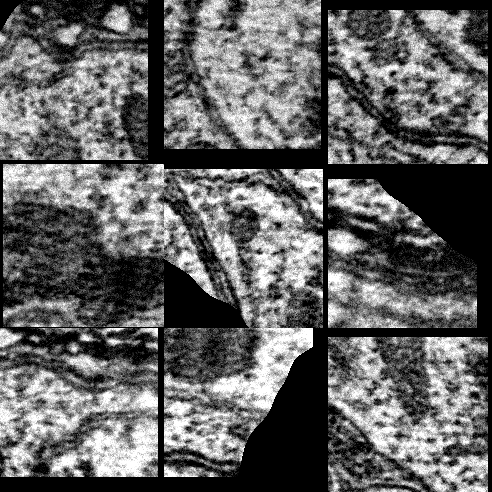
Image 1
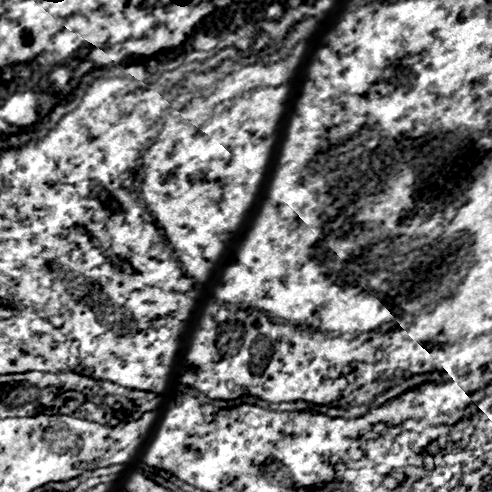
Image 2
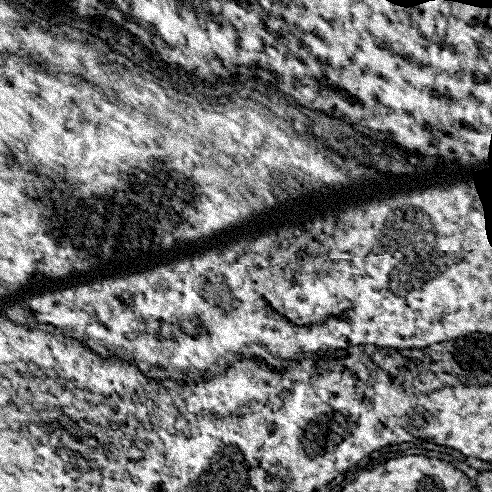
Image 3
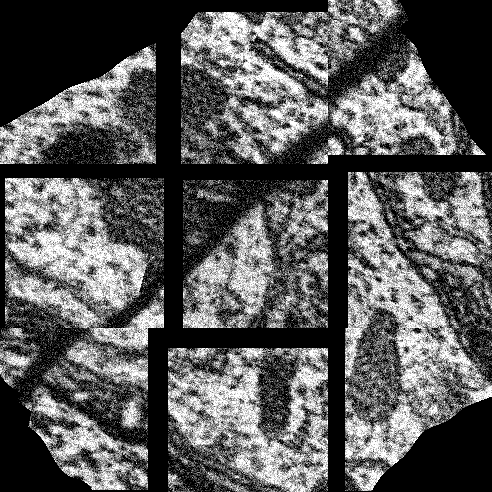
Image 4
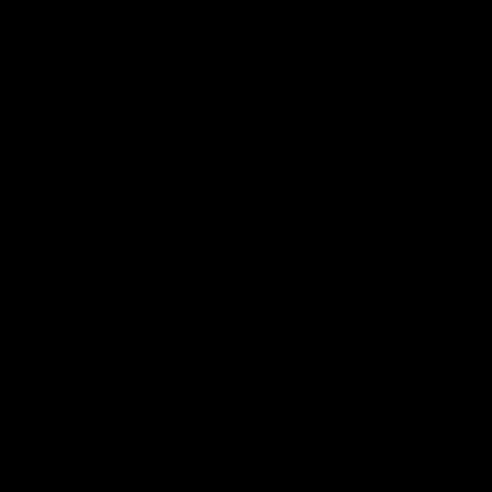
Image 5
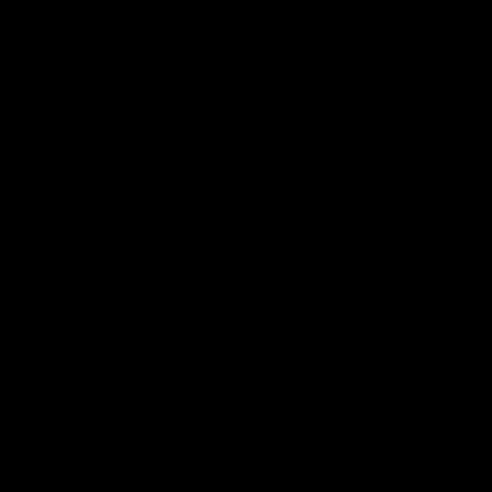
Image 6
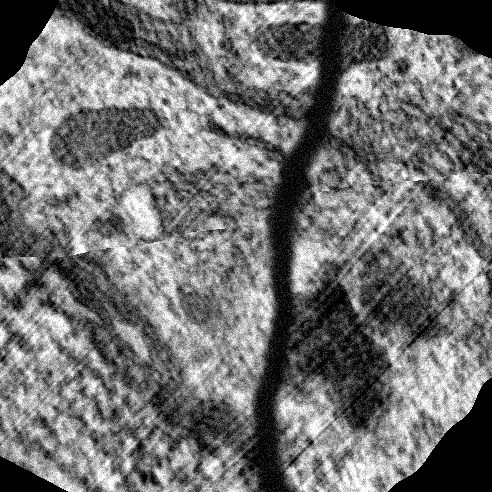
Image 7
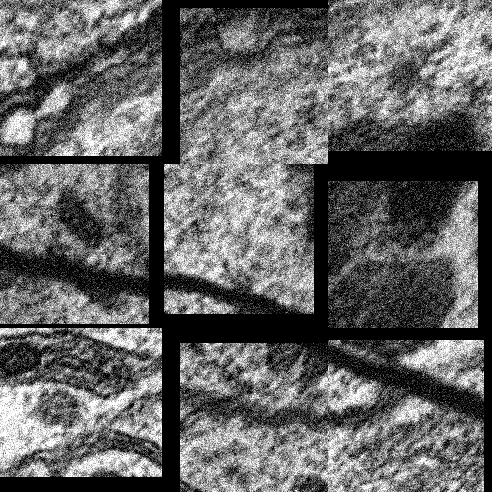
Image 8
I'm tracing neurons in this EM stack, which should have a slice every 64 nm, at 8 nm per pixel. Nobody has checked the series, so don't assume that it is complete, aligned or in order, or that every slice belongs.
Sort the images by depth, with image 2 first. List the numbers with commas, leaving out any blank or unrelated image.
2, 8, 1, 4, 7, 3

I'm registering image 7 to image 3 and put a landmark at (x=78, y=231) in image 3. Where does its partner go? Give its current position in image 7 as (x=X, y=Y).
(x=359, y=353)

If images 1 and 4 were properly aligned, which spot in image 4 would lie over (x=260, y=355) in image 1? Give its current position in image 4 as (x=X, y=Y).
(x=119, y=80)

